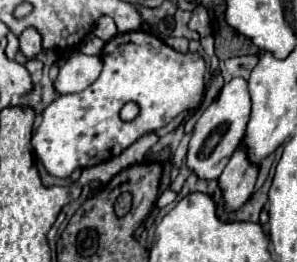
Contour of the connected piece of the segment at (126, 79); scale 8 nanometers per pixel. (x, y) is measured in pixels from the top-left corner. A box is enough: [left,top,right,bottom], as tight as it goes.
[33,31,205,177]

